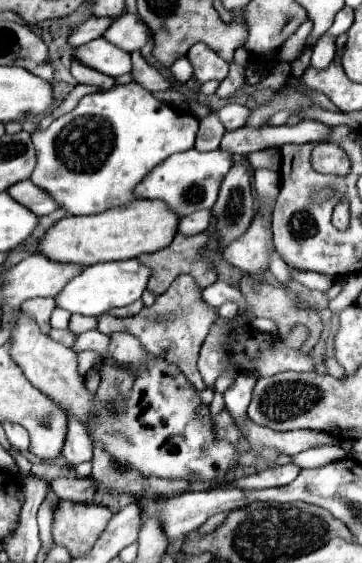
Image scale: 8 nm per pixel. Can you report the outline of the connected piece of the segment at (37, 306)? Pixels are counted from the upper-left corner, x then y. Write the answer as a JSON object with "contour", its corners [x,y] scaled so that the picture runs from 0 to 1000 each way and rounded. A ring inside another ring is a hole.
{"contour":[[[86,529],[75,536],[64,536],[58,554],[64,558],[86,558],[102,572],[102,579],[113,583],[119,593],[135,593],[141,579],[135,579],[135,561],[152,547],[152,533],[146,529]]]}

